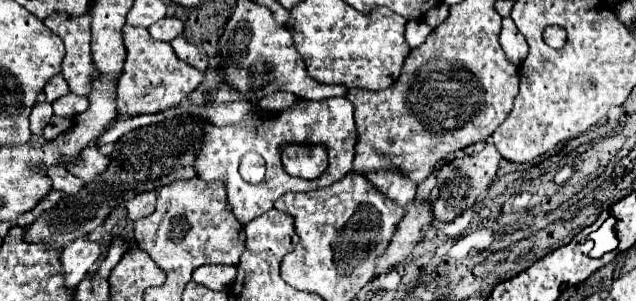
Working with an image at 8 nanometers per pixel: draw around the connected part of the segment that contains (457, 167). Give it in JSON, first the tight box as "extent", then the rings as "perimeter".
{"extent":[431,143,499,219],"perimeter":[[[487,143],[483,151],[475,153],[475,155],[465,155],[461,159],[453,159],[451,163],[445,163],[439,171],[439,185],[431,191],[431,203],[435,207],[435,217],[439,219],[453,219],[455,215],[463,213],[469,205],[473,205],[475,199],[479,199],[481,195],[487,193],[491,179],[497,173],[499,167],[499,151],[495,149],[493,143]]]}

